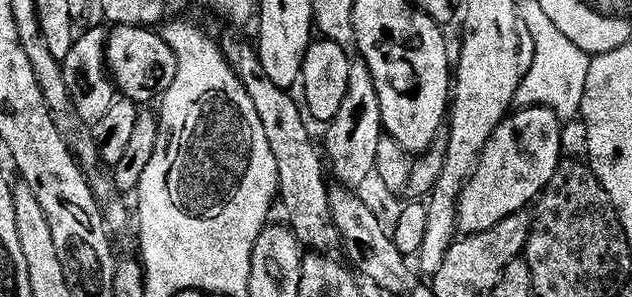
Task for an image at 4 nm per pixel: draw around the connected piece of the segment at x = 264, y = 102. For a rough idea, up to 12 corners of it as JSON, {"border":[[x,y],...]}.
{"border":[[234,34],[222,53],[275,155],[279,201],[305,249],[341,245],[326,166],[299,101]]}

